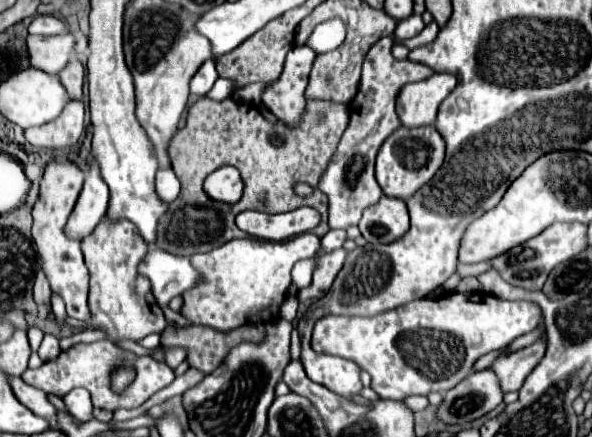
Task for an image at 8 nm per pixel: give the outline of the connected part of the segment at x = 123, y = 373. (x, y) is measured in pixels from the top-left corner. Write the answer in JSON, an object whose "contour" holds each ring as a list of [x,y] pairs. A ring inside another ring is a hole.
{"contour":[[[117,370],[113,374],[113,388],[119,392],[125,386],[129,386],[129,382],[133,380],[133,370]]]}

